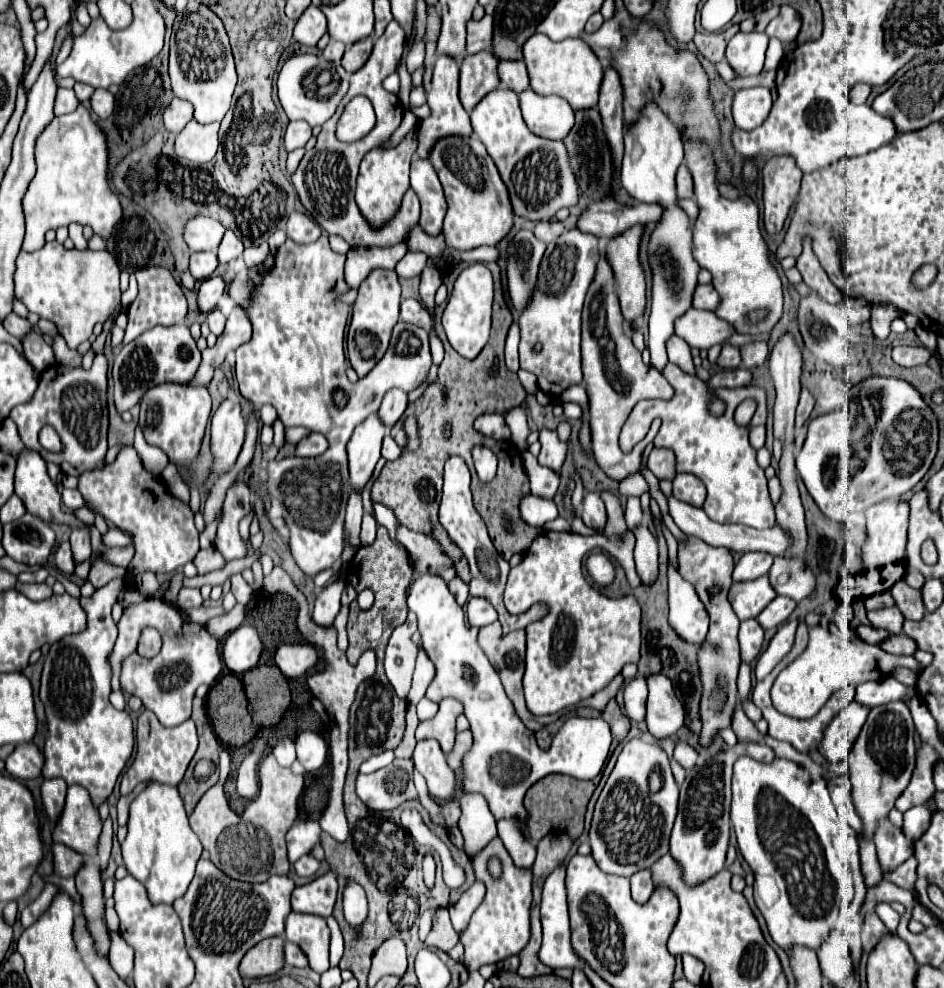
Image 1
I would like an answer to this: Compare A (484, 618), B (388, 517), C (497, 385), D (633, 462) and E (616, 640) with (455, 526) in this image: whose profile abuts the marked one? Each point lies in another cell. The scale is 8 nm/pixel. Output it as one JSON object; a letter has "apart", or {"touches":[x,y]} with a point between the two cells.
{"A":{"touches":[489,602]},"B":"apart","C":{"touches":[454,543]},"D":"apart","E":{"touches":[528,608]}}

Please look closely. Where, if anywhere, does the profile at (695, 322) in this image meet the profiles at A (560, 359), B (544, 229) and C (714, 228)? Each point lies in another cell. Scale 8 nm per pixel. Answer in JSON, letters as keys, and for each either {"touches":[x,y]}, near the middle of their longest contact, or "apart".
{"A":"apart","B":"apart","C":{"touches":[725,321]}}

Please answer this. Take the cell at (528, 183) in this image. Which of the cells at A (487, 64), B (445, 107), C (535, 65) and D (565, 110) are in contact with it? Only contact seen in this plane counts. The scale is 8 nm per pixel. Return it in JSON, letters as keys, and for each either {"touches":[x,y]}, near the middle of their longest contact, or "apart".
{"A":{"touches":[492,90]},"B":{"touches":[470,123]},"C":{"touches":[528,72]},"D":{"touches":[527,125]}}

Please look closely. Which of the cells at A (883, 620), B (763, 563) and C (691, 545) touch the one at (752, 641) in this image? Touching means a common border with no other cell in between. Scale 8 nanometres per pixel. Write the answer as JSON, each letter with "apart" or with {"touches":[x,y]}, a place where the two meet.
{"A":"apart","B":"apart","C":{"touches":[738,641]}}

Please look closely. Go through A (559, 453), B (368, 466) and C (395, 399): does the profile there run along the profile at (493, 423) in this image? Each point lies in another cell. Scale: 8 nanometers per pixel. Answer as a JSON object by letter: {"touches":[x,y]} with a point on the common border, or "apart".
{"A":"apart","B":"apart","C":"apart"}

